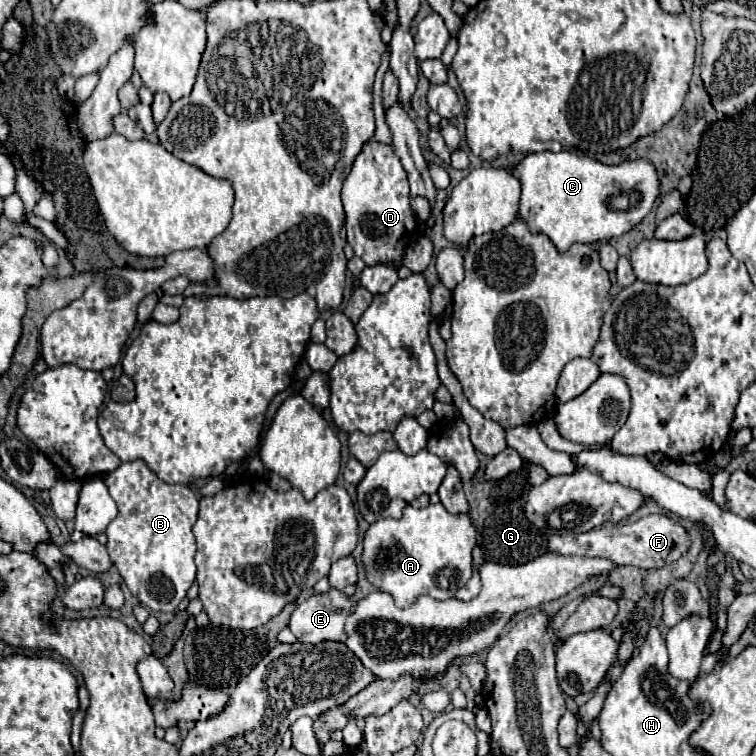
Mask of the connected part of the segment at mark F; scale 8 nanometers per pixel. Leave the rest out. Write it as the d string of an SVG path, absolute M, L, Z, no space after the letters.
M647 515L631 525L599 527L585 533L563 533L551 535L547 551L559 555L579 555L579 557L609 557L615 565L635 565L641 569L659 569L667 563L677 561L691 547L689 531L667 515Z

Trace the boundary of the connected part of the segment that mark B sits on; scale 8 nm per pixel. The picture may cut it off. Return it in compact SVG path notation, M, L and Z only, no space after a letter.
M141 459L123 461L105 477L119 515L107 525L107 549L129 591L149 609L173 613L187 589L195 581L193 523L197 521L199 501L187 485L161 481Z

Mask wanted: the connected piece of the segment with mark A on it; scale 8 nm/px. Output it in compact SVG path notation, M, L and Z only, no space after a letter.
M441 503L423 509L407 505L403 509L401 519L381 519L369 525L363 539L363 567L367 579L379 591L389 593L399 609L409 607L421 595L429 595L435 599L449 599L453 597L455 589L463 587L469 581L473 573L471 551L475 547L475 535L477 535L475 527L467 515L453 515Z

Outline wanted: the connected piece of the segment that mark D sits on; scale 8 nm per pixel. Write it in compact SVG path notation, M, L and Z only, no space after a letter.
M375 139L363 145L363 151L343 183L341 199L347 215L347 243L353 247L355 255L367 265L401 261L407 247L417 239L417 219L411 209L407 173L391 145L381 145Z

